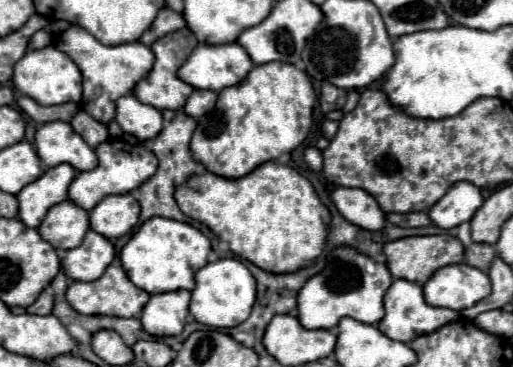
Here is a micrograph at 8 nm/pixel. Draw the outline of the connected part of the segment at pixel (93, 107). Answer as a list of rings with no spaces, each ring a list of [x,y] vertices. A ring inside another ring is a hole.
[[[70,25],[56,41],[56,47],[66,53],[82,71],[82,99],[80,109],[84,109],[88,115],[96,117],[100,123],[108,123],[114,119],[116,113],[116,99],[130,93],[134,85],[148,75],[152,69],[154,57],[150,47],[136,43],[124,43],[124,45],[102,45],[94,35],[90,35],[86,29],[78,25]]]

